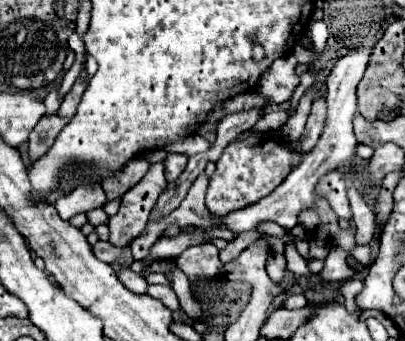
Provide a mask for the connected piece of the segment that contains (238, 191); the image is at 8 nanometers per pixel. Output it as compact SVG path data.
M269 132L263 136L251 136L247 140L231 142L217 160L217 170L209 180L209 188L205 194L207 210L215 216L225 216L233 210L255 204L257 200L273 192L273 188L277 188L281 180L291 172L291 168L299 162L301 156L291 154L287 150L285 140L283 136L279 136L279 132Z

